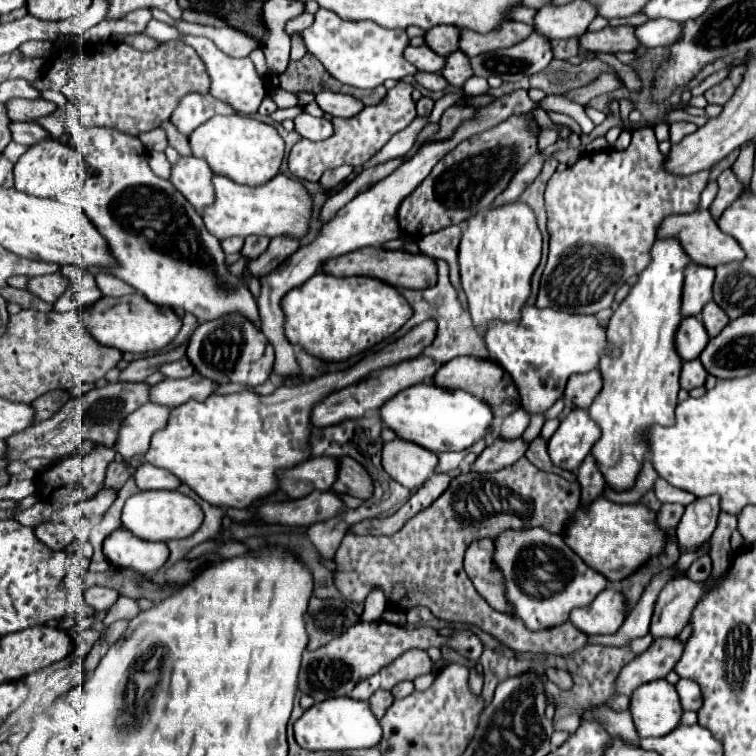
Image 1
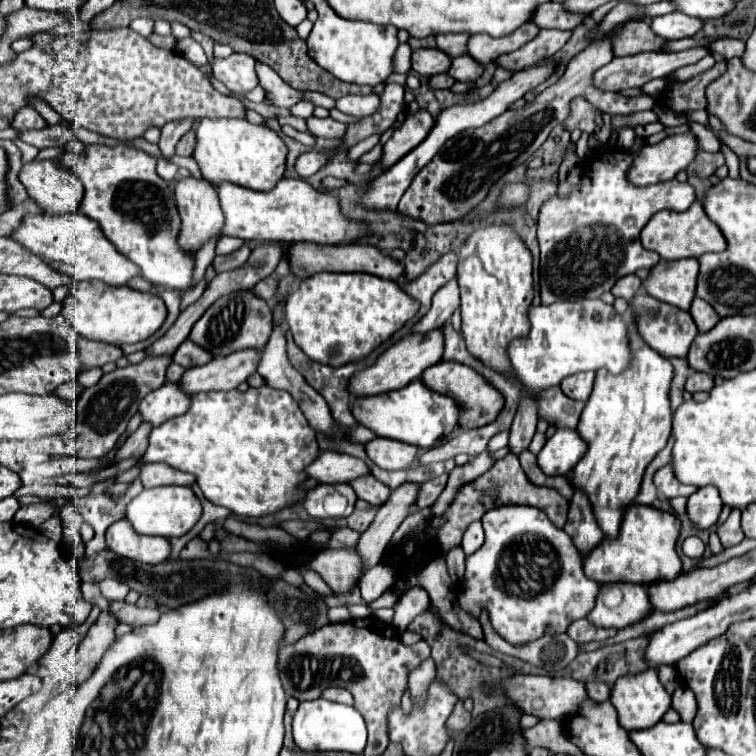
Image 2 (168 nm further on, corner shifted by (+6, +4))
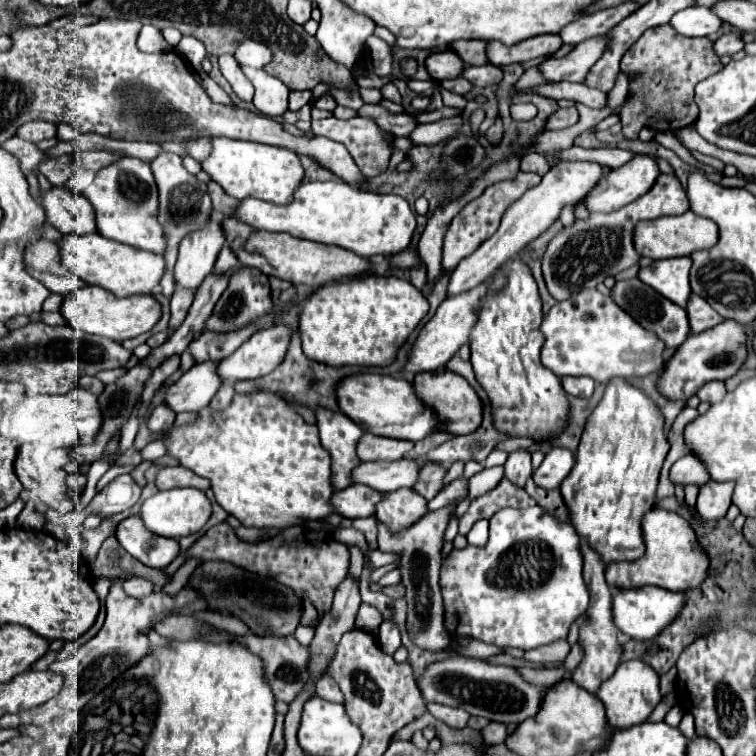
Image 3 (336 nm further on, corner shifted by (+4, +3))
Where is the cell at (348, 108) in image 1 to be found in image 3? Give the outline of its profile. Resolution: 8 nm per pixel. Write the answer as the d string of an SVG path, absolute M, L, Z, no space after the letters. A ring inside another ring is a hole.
M364 105L358 115L372 117L384 131L396 137L408 137L420 125L412 113L390 113L380 105Z

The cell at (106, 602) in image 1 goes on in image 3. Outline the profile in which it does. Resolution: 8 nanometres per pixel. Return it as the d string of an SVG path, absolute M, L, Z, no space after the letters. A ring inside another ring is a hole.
M128 577L124 581L124 591L130 595L130 597L146 597L154 591L154 583L144 579L144 577Z

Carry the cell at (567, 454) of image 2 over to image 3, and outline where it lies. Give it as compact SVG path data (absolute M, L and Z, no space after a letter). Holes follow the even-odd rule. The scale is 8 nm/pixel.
M552 447L546 453L542 465L534 471L532 479L536 485L540 485L546 491L558 489L564 477L570 473L572 465L574 465L574 453L570 453L564 447Z

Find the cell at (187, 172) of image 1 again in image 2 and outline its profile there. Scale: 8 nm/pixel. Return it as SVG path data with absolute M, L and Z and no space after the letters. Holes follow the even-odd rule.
M176 178L176 204L178 204L178 212L182 216L182 240L180 244L184 248L190 248L190 252L196 252L210 236L216 236L222 228L222 210L218 204L218 194L212 182L208 182L206 178Z

